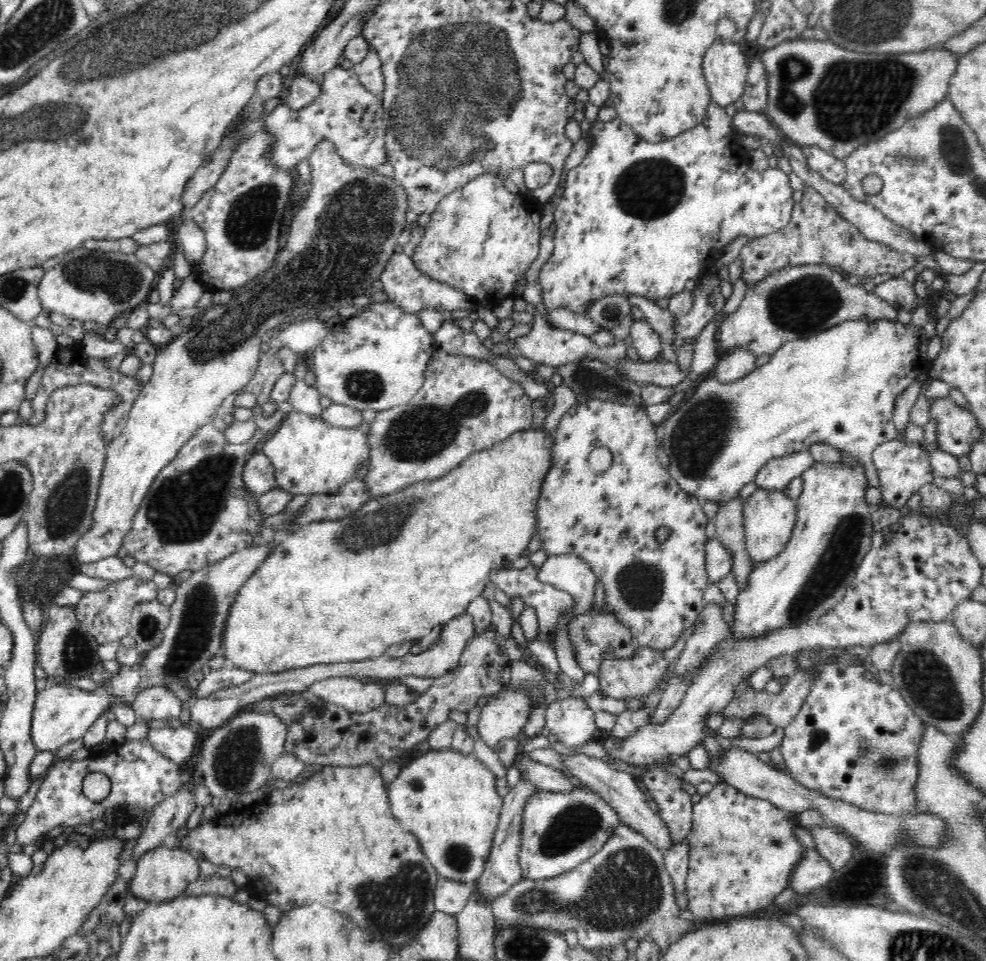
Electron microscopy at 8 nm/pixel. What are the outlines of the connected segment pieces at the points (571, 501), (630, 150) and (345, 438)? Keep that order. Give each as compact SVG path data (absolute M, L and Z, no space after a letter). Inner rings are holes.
M589 399L584 402L579 401L578 404L572 406L564 416L560 419L557 429L554 433L554 464L552 464L552 474L546 480L546 484L542 484L542 492L538 498L537 510L537 532L542 540L542 548L548 555L577 554L597 576L604 585L604 600L610 612L618 617L622 624L626 625L632 636L635 638L637 646L650 647L654 651L668 650L674 646L676 640L682 635L684 628L690 628L698 619L698 614L704 608L704 590L706 590L709 581L707 570L705 569L705 544L711 537L710 521L706 518L702 501L692 498L688 493L682 491L680 486L671 478L669 471L662 467L662 462L658 459L656 445L656 426L650 421L646 415L645 409L637 406L624 406L616 402L608 402L598 399ZM605 447L612 453L612 465L603 474L595 474L588 468L588 454L595 449ZM658 528L668 528L670 536L664 542L658 542L658 538L654 536L654 532Z
M711 103L708 106L706 117L694 125L694 128L687 129L686 132L670 138L670 140L652 143L638 136L631 126L626 122L616 118L612 121L596 121L590 125L591 149L587 152L582 162L573 169L570 169L565 176L565 191L560 202L554 211L554 253L542 266L539 273L541 282L541 296L546 309L567 308L570 312L587 315L588 302L598 300L610 295L622 293L636 294L656 302L660 298L669 298L679 292L691 292L700 283L709 268L714 266L723 251L730 242L734 242L738 236L746 238L758 238L776 232L784 228L790 222L794 204L798 198L794 198L796 193L790 187L788 174L778 167L768 167L763 172L752 169L749 165L748 150L738 144L736 140L736 130L732 128L731 118L726 114L724 108Z
M290 411L285 414L281 426L278 427L272 438L264 444L262 453L271 462L275 469L276 487L290 492L293 497L297 495L327 495L338 493L347 481L358 475L358 470L368 462L370 448L367 434L359 427L342 428L332 426L322 421L319 416L310 416L303 412Z

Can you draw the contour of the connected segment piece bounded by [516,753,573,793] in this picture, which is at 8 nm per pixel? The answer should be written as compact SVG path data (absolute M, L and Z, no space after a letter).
M523 753L519 756L516 764L521 772L521 778L531 782L535 788L558 793L571 791L573 785L568 781L568 777L552 766L534 761Z

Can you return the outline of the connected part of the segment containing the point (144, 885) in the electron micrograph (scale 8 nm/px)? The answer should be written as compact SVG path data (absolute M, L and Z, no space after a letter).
M160 844L158 848L145 852L138 858L136 873L130 881L130 894L139 899L146 899L150 903L162 903L184 894L185 888L194 882L200 874L198 859L183 849L176 846L173 849Z

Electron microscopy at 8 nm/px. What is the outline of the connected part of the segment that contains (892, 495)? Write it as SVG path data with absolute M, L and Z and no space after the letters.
M901 437L879 444L872 459L878 471L883 502L890 506L904 506L912 494L919 493L922 486L933 483L936 472L930 465L929 454L914 441L906 441Z

